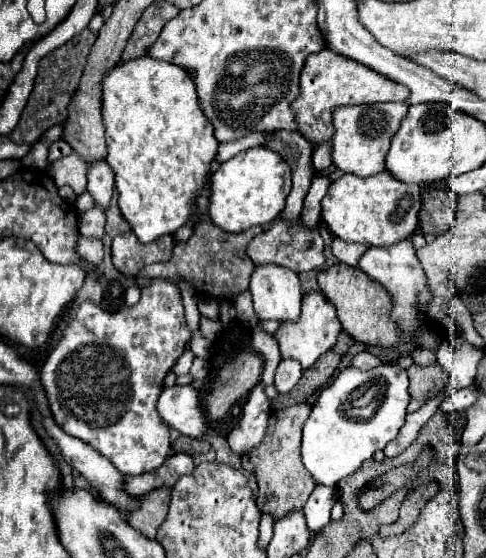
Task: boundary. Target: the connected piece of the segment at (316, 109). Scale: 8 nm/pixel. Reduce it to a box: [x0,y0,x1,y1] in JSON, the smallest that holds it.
[293,48,409,144]

